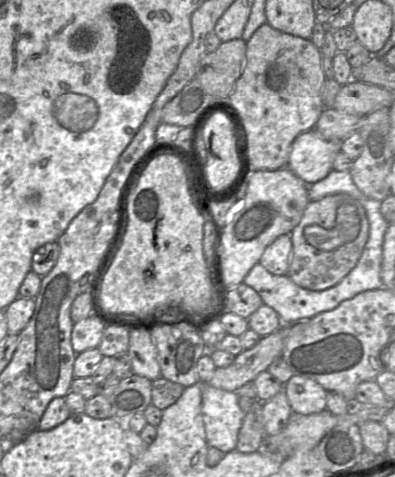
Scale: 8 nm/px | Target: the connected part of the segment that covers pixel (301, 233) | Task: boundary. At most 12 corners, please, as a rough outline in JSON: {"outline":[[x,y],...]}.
{"outline":[[359,200],[310,201],[291,231],[287,275],[321,291],[357,264],[369,236]]}

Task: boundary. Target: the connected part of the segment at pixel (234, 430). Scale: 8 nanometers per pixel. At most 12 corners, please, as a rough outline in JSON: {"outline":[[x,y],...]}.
{"outline":[[201,384],[208,446],[234,450],[246,415],[237,394]]}

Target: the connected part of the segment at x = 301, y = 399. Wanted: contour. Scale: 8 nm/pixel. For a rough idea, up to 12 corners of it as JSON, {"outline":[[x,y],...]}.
{"outline":[[293,375],[283,390],[293,413],[326,409],[327,391]]}

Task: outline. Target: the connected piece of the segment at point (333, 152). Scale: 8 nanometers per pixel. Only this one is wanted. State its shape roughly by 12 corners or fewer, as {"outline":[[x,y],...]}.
{"outline":[[315,128],[293,141],[286,167],[307,184],[333,170],[343,140]]}

